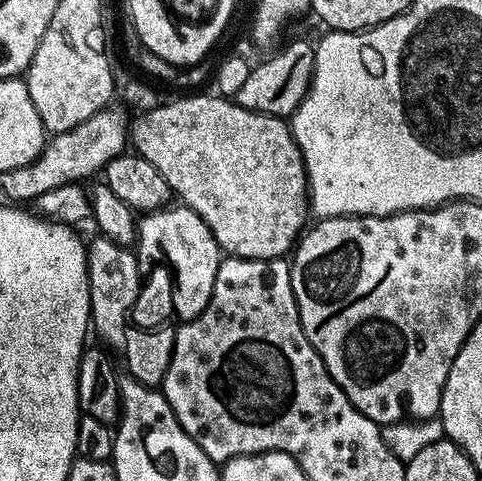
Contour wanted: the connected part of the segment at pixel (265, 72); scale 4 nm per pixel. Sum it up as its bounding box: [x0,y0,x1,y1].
[233,39,315,117]

